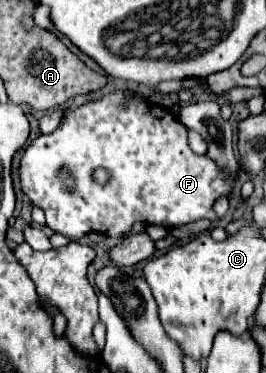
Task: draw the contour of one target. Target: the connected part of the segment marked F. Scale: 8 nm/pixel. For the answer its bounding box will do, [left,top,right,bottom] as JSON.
[18,91,238,239]

